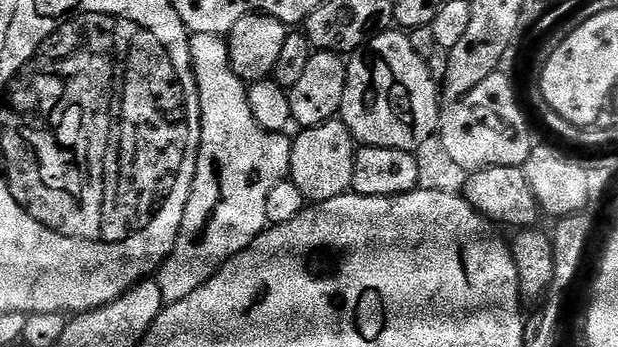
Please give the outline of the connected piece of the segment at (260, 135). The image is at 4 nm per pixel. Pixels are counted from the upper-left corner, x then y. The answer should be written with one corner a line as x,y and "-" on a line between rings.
193,35
190,38
191,61
193,62
194,75
197,78
195,84
195,98
202,102
202,141
196,144
198,153
198,167
195,169
195,181
190,193
190,200
186,203
186,213
183,215
182,227
179,229
178,239
175,241
173,252
166,257
165,262
161,264
156,272
155,278
159,289
163,293
166,304
178,303
183,301
183,297
187,297
190,293
195,293
195,289
199,289
199,285
203,285
221,266
230,259
232,255
237,255
243,249
247,249
247,245
251,245
251,241
255,237
259,237
261,232
267,226
267,197
271,193
271,189
275,189
275,185
279,185
279,181
283,181
289,174
289,166
291,165
291,149
293,148
293,139
288,134
280,131
264,131
259,125
259,121
255,121
255,117
251,114
251,105
247,105
247,93
249,88
244,79
238,77
233,71
233,66
229,60
229,44
220,35

